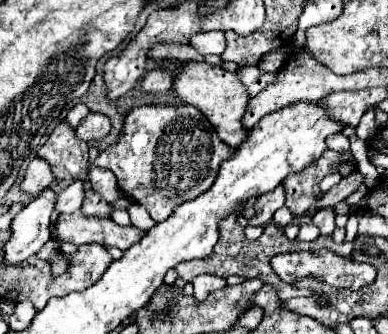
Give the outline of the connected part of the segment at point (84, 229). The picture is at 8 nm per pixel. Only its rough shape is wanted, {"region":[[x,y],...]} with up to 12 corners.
{"region":[[61,214],[61,240],[77,246],[95,242],[127,250],[145,236],[131,224]]}

